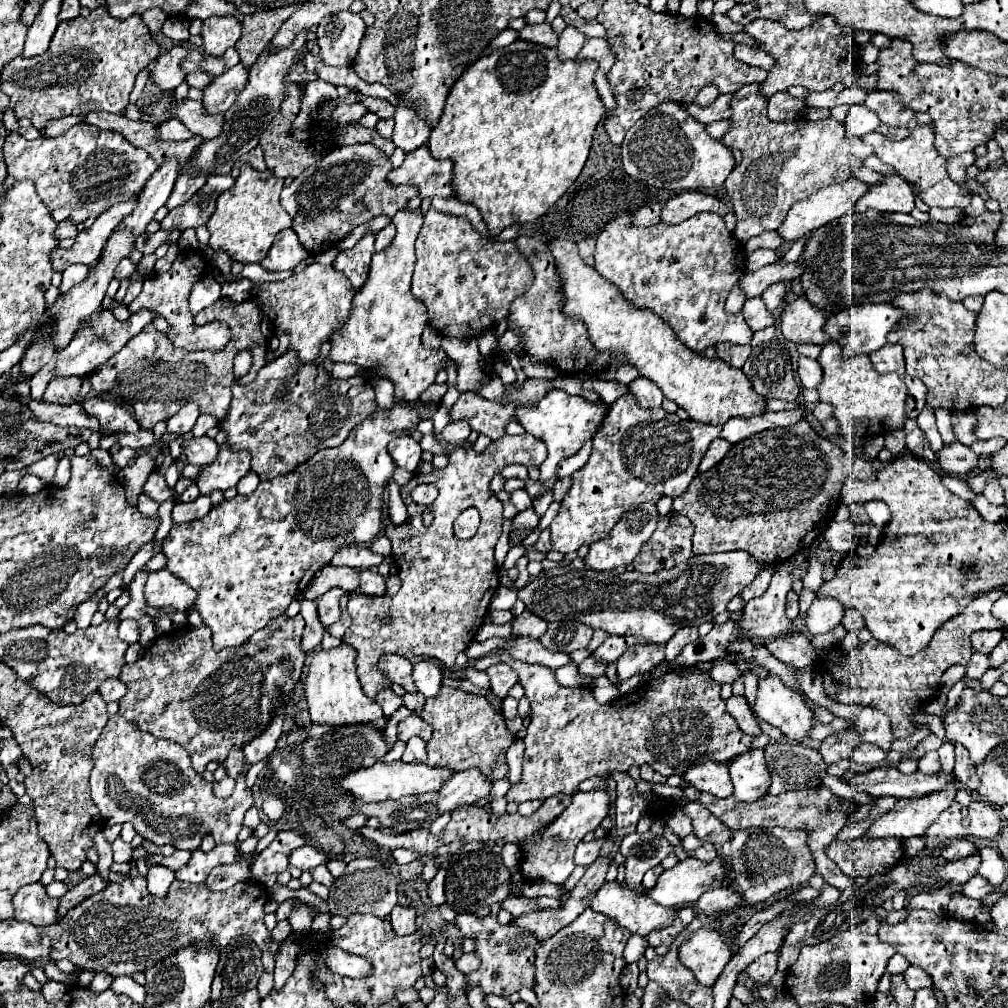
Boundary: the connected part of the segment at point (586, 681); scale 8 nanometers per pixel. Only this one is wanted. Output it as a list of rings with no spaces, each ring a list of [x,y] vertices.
[[[574,662],[558,668],[556,670],[556,680],[562,686],[590,686],[592,684],[592,678],[590,676],[580,676],[578,666]]]

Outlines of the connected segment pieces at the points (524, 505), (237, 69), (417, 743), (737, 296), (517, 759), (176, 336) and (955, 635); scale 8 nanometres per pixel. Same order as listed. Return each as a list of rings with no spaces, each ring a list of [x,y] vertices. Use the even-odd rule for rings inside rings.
[[[516,490],[516,492],[512,492],[512,502],[514,502],[514,506],[516,506],[518,512],[528,510],[528,508],[532,506],[532,498],[528,496],[526,490]]]
[[[236,64],[228,72],[216,76],[204,88],[204,98],[202,98],[204,110],[210,112],[210,114],[226,112],[234,104],[238,92],[246,84],[246,80],[248,80],[248,72],[246,72],[246,68],[242,64]]]
[[[412,736],[406,744],[406,752],[402,756],[402,762],[426,762],[426,742],[420,736]]]
[[[736,282],[736,286],[732,288],[732,292],[730,292],[728,300],[726,300],[728,312],[730,312],[730,314],[740,312],[742,306],[744,306],[744,300],[746,300],[746,296],[744,296],[744,292],[742,292],[742,288],[740,288],[740,282]]]
[[[516,740],[508,752],[506,752],[506,758],[508,758],[508,766],[510,766],[510,774],[508,774],[508,780],[514,784],[520,780],[520,772],[522,772],[522,758],[524,758],[524,742],[522,740]]]
[[[184,250],[172,262],[172,268],[166,274],[156,274],[156,276],[150,276],[150,278],[144,280],[144,288],[142,288],[140,296],[132,300],[128,310],[130,310],[130,314],[134,314],[140,308],[152,308],[160,316],[164,316],[172,324],[172,330],[170,330],[168,338],[178,348],[220,352],[230,342],[230,328],[221,321],[208,323],[206,326],[196,326],[194,316],[188,310],[188,292],[190,292],[192,284],[196,284],[196,280],[200,280],[202,276],[206,276],[206,260],[202,258],[202,254],[198,250]]]
[[[996,592],[974,596],[972,604],[968,604],[968,608],[960,616],[948,620],[944,628],[940,628],[934,634],[928,648],[920,650],[916,656],[902,656],[890,644],[884,644],[874,638],[862,644],[860,652],[854,656],[846,654],[840,648],[836,654],[830,656],[830,660],[824,660],[818,664],[818,670],[824,676],[826,694],[836,702],[878,708],[886,712],[886,716],[890,718],[894,738],[910,736],[916,730],[916,726],[910,720],[910,714],[918,710],[926,702],[926,698],[930,698],[936,692],[936,688],[940,686],[942,674],[956,662],[970,662],[970,654],[972,654],[970,644],[968,644],[970,634],[976,630],[996,630],[996,628],[1004,630],[1006,628],[1004,622],[992,618],[990,614],[994,600],[996,600]]]

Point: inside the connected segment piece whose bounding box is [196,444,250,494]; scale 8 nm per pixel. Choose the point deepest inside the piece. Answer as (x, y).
(230, 466)

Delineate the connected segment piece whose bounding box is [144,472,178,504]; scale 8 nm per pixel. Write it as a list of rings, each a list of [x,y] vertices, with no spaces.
[[[152,472],[144,484],[144,492],[158,504],[162,504],[164,500],[172,500],[178,502],[178,496],[174,490],[168,488],[168,484],[164,482],[164,478],[158,472]]]

